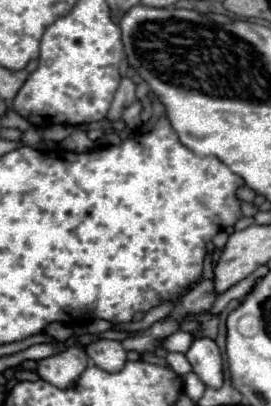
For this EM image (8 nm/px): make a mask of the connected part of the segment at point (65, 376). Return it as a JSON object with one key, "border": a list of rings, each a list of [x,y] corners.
{"border":[[[66,348],[64,352],[38,362],[38,376],[58,388],[70,388],[86,370],[88,356],[82,348]]]}

